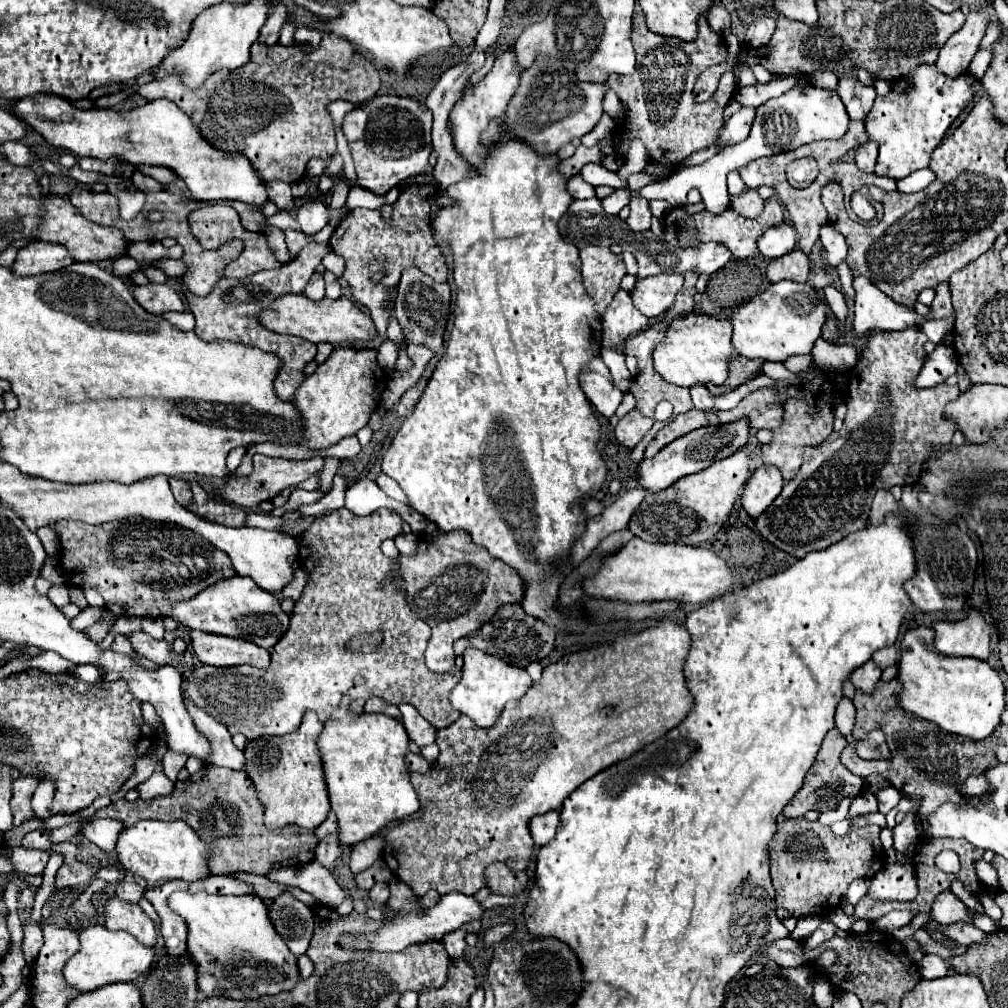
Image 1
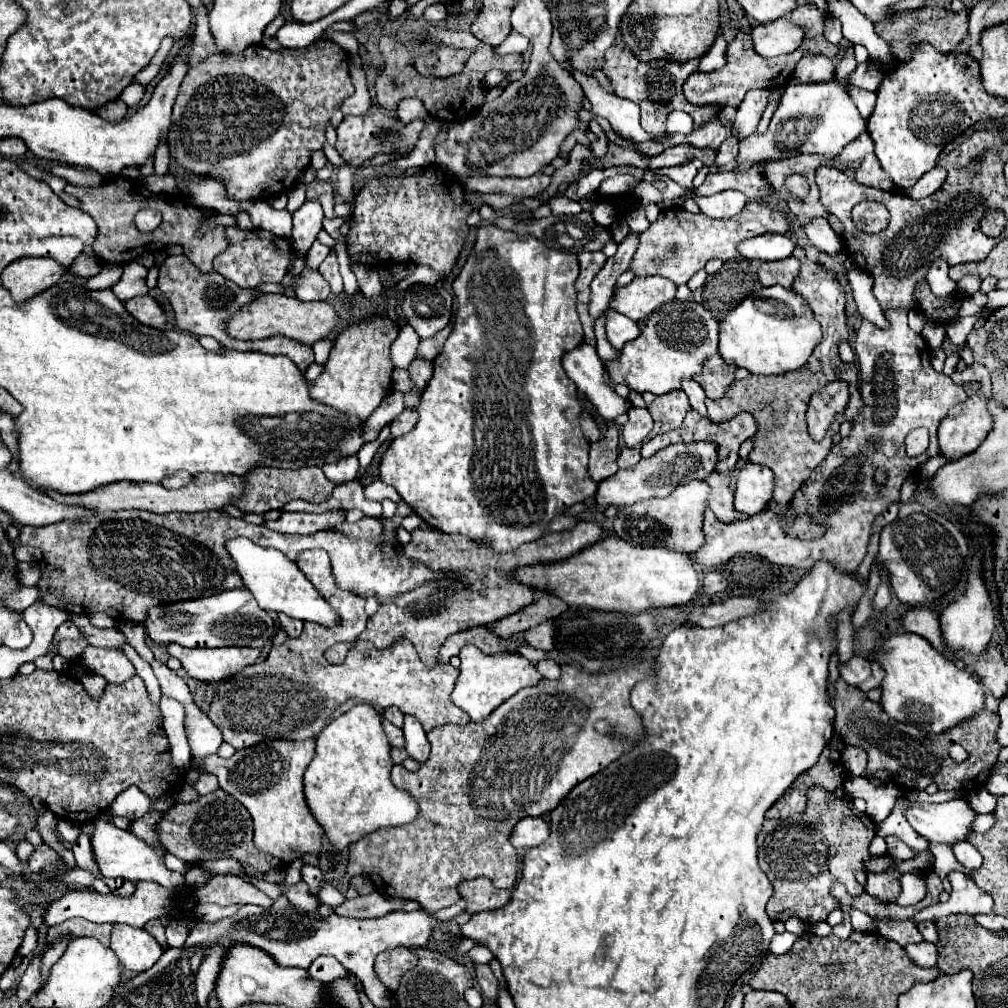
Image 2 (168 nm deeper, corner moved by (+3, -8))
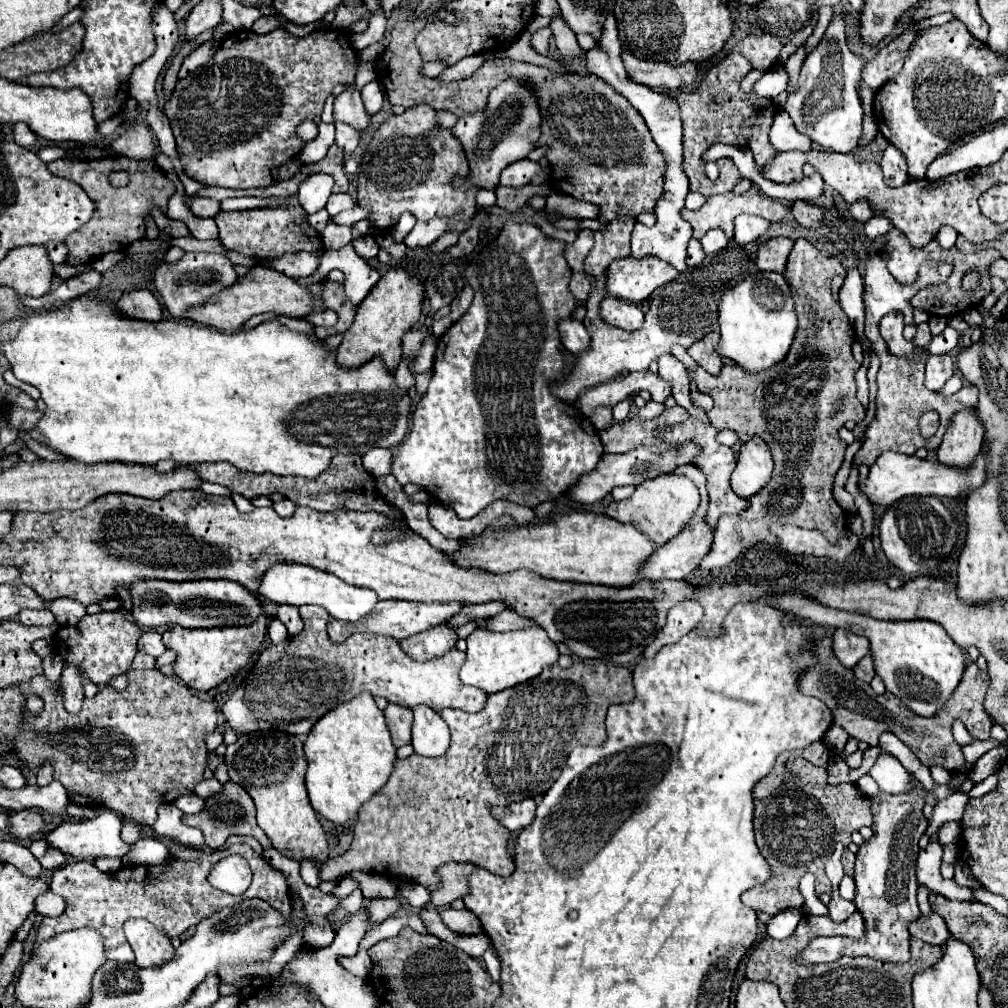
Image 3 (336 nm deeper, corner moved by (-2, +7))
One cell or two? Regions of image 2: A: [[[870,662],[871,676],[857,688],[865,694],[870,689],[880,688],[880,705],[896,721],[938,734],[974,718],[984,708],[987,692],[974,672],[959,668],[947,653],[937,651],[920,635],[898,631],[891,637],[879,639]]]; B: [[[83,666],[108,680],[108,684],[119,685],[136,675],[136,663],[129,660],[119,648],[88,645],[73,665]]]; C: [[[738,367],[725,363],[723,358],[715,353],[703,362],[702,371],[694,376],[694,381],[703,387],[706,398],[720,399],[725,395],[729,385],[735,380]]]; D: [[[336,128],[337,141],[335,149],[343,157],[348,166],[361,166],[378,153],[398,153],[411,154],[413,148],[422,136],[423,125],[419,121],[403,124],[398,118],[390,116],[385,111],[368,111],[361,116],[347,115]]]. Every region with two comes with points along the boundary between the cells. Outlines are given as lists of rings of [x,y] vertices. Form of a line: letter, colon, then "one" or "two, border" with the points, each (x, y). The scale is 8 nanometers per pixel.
A: two, border (870, 660), (873, 659), (884, 672), (880, 687)
B: one
C: one
D: one

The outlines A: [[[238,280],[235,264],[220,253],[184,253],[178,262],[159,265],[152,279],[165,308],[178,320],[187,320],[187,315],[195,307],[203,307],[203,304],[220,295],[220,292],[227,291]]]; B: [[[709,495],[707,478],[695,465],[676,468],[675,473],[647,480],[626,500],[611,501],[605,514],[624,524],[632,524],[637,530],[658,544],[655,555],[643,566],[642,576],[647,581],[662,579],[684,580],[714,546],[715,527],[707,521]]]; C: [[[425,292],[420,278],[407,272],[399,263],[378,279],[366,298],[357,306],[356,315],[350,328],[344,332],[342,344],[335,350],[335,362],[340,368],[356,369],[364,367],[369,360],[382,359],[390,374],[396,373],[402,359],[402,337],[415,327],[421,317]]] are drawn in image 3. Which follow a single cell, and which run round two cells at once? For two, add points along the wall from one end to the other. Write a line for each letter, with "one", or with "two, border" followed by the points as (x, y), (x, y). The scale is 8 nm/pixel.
A: one
B: two, border (675, 473), (686, 474), (696, 484), (699, 502), (690, 522), (677, 535), (659, 546)
C: one

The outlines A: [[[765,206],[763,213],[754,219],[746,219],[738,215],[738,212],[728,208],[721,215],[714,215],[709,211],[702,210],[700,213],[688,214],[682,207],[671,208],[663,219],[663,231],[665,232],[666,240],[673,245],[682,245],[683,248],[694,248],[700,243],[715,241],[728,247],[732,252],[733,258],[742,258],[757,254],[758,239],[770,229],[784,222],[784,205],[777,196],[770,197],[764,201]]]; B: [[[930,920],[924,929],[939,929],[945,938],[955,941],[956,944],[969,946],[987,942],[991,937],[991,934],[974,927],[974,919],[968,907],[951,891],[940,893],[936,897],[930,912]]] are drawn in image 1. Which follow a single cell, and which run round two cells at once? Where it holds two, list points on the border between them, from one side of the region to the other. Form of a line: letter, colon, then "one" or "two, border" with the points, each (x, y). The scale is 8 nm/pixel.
A: one
B: two, border (931, 921), (935, 920), (942, 925), (958, 921), (972, 924)

